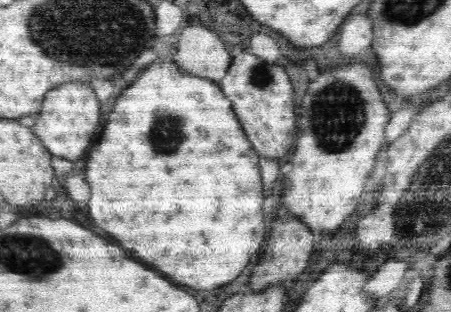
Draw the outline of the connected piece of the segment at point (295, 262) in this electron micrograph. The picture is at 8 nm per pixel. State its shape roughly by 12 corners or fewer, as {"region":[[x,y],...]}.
{"region":[[295,215],[273,223],[248,291],[295,281],[315,235]]}

